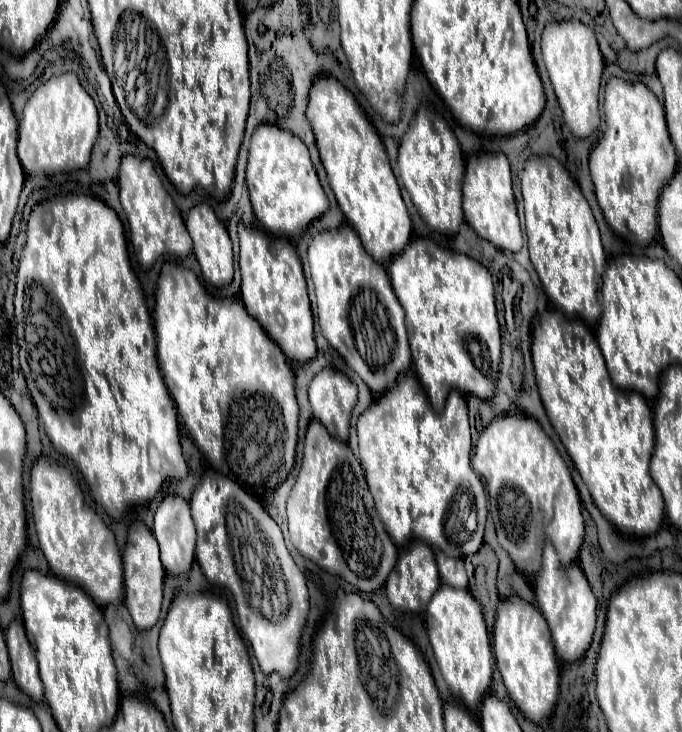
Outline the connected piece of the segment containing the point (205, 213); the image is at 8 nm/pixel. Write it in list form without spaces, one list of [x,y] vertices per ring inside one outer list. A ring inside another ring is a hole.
[[[201,202],[201,204],[197,204],[189,210],[189,214],[185,218],[185,224],[187,224],[189,236],[195,244],[193,252],[195,252],[195,258],[199,262],[199,266],[201,266],[205,282],[215,286],[215,288],[229,286],[231,280],[233,280],[233,250],[231,250],[231,240],[229,240],[225,224],[219,222],[213,208],[205,202]]]

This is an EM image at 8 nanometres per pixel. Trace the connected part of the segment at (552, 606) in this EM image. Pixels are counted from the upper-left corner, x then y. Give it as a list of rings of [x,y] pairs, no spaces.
[[[549,540],[545,542],[545,548],[543,548],[543,568],[535,582],[535,596],[537,596],[537,606],[549,624],[557,656],[565,664],[579,662],[585,656],[585,652],[591,644],[591,638],[593,638],[595,618],[597,618],[595,616],[597,600],[593,596],[589,582],[587,582],[585,574],[581,572],[581,568],[573,566],[573,564],[571,566],[561,564],[561,560]]]

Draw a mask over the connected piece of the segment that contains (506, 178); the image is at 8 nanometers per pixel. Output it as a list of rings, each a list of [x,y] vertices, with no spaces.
[[[503,152],[497,154],[475,154],[467,162],[463,180],[463,212],[467,224],[495,248],[503,252],[519,252],[523,246],[521,226],[517,218],[509,160]]]

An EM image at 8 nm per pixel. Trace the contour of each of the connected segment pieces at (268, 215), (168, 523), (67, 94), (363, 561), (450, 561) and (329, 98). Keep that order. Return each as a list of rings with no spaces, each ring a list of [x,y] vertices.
[[[259,124],[255,128],[245,176],[255,218],[275,236],[285,236],[295,242],[305,228],[329,208],[307,146],[289,130],[281,130],[273,124]]]
[[[167,496],[155,512],[153,536],[161,548],[161,562],[169,576],[187,576],[195,552],[195,526],[187,502]]]
[[[65,72],[47,80],[35,90],[25,104],[23,118],[19,122],[19,160],[29,176],[57,174],[83,170],[89,164],[91,148],[99,132],[99,114],[93,98],[83,90],[79,78],[73,72]]]
[[[311,420],[305,436],[305,452],[303,452],[303,464],[297,476],[297,482],[291,490],[291,496],[287,500],[287,526],[289,526],[289,540],[297,548],[297,552],[309,560],[313,560],[317,566],[327,570],[329,574],[341,576],[361,592],[375,592],[379,590],[391,568],[397,560],[397,548],[387,536],[375,504],[373,496],[367,488],[361,464],[353,456],[351,448],[343,440],[335,440],[329,436],[329,432],[319,424],[317,420]]]
[[[435,552],[435,556],[437,556],[437,568],[439,568],[441,582],[465,590],[467,584],[469,584],[469,578],[467,578],[463,560],[461,560],[461,558],[443,556],[443,552]]]
[[[317,78],[309,92],[307,118],[313,126],[321,162],[335,192],[339,210],[359,234],[363,248],[377,264],[387,264],[411,238],[411,218],[391,170],[385,146],[355,102],[353,94],[335,78]]]

